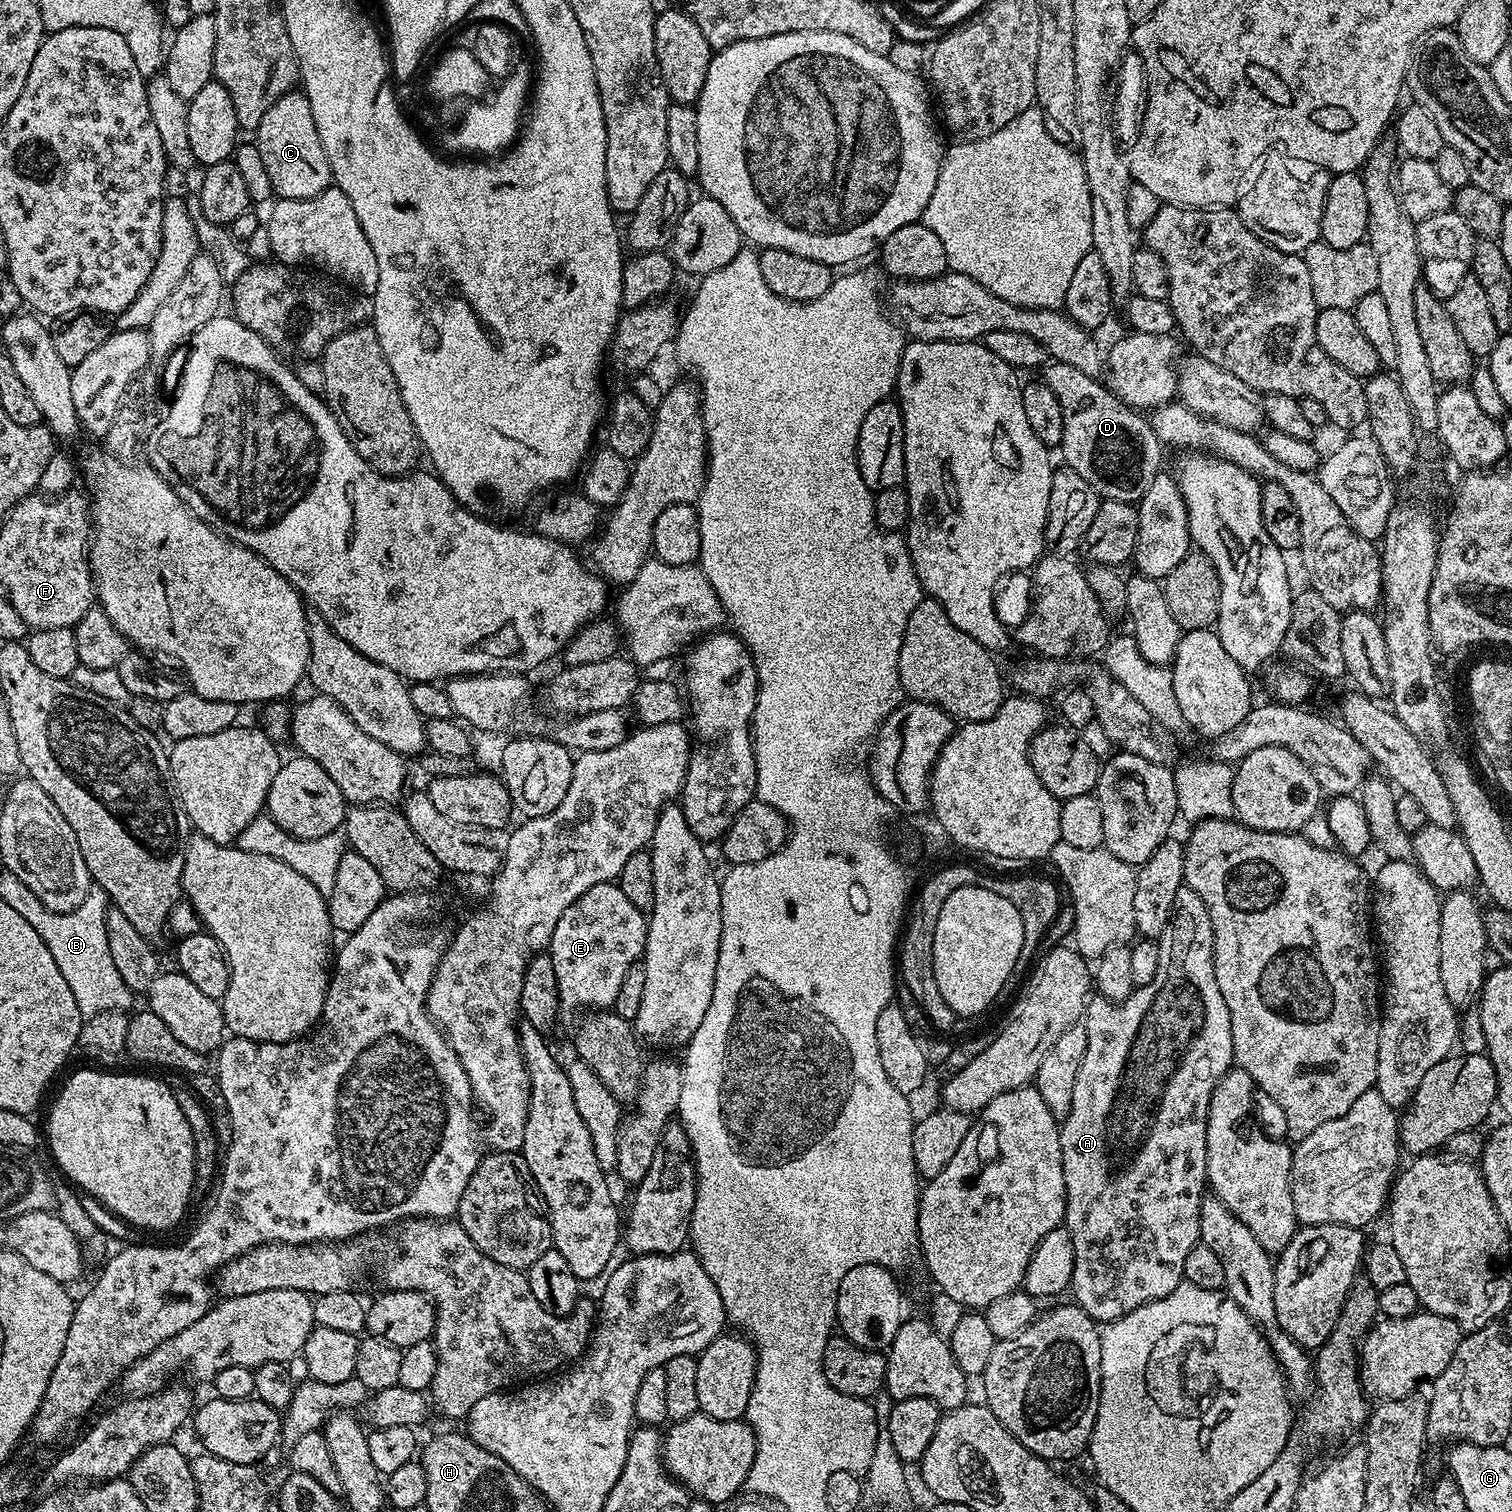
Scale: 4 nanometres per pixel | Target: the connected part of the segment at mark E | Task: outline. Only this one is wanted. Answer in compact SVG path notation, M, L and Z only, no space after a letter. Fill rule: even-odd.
M619 883L590 886L582 898L566 906L566 914L554 926L550 945L561 1009L611 1009L622 987L622 978L626 978L626 970L643 957L647 937L648 916L622 894Z

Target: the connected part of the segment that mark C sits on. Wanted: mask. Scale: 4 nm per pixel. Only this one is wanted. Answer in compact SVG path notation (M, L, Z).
M303 91L282 94L262 118L254 133L262 163L270 174L273 193L282 200L309 200L333 183L330 162L318 138L318 126Z

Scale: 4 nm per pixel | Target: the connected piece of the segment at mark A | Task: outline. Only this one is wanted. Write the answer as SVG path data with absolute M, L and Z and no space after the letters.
M1182 887L1178 890L1178 894L1174 894L1174 906L1172 913L1168 919L1166 930L1158 937L1160 949L1158 950L1158 971L1154 974L1154 982L1146 982L1146 986L1136 988L1126 997L1125 1000L1113 1002L1107 1000L1106 997L1099 994L1093 995L1088 1001L1087 1008L1084 1009L1082 1023L1086 1030L1086 1054L1082 1054L1082 1062L1078 1070L1078 1078L1074 1078L1074 1098L1070 1102L1070 1110L1068 1115L1063 1117L1060 1124L1060 1145L1062 1146L1062 1170L1066 1178L1066 1198L1064 1199L1064 1219L1063 1227L1070 1230L1070 1238L1074 1242L1074 1274L1072 1275L1072 1283L1070 1292L1075 1303L1079 1304L1082 1311L1087 1316L1091 1316L1097 1322L1111 1322L1122 1318L1126 1314L1130 1314L1130 1310L1138 1310L1138 1306L1148 1304L1152 1300L1161 1300L1166 1298L1166 1294L1170 1294L1170 1290L1174 1290L1184 1280L1184 1267L1186 1266L1186 1254L1190 1254L1190 1250L1194 1250L1194 1246L1200 1243L1200 1227L1198 1226L1198 1218L1200 1217L1200 1207L1206 1195L1206 1185L1208 1182L1208 1171L1206 1170L1206 1126L1208 1125L1208 1111L1210 1110L1210 1098L1214 1094L1214 1086L1228 1073L1229 1068L1233 1067L1234 1057L1232 1055L1232 1019L1230 1018L1230 1010L1226 1010L1226 1002L1222 998L1222 990L1218 990L1218 982L1214 974L1214 962L1212 961L1212 943L1214 942L1214 934L1210 926L1210 914L1206 910L1206 902L1202 902L1202 898L1198 898L1198 894L1194 894L1194 890L1190 887Z

